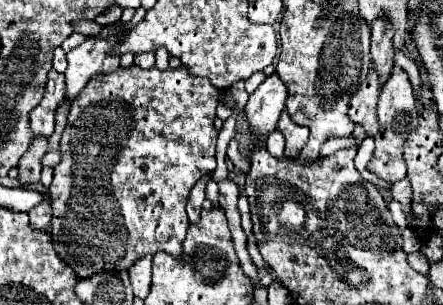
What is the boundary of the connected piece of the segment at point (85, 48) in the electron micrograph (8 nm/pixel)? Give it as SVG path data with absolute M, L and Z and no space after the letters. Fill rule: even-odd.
M126 28L106 40L88 38L84 44L68 52L68 68L64 72L66 76L66 102L72 104L76 96L84 90L88 80L94 80L96 76L104 76L108 72L116 72L120 68L120 56L108 56L108 50L118 42L118 36Z

